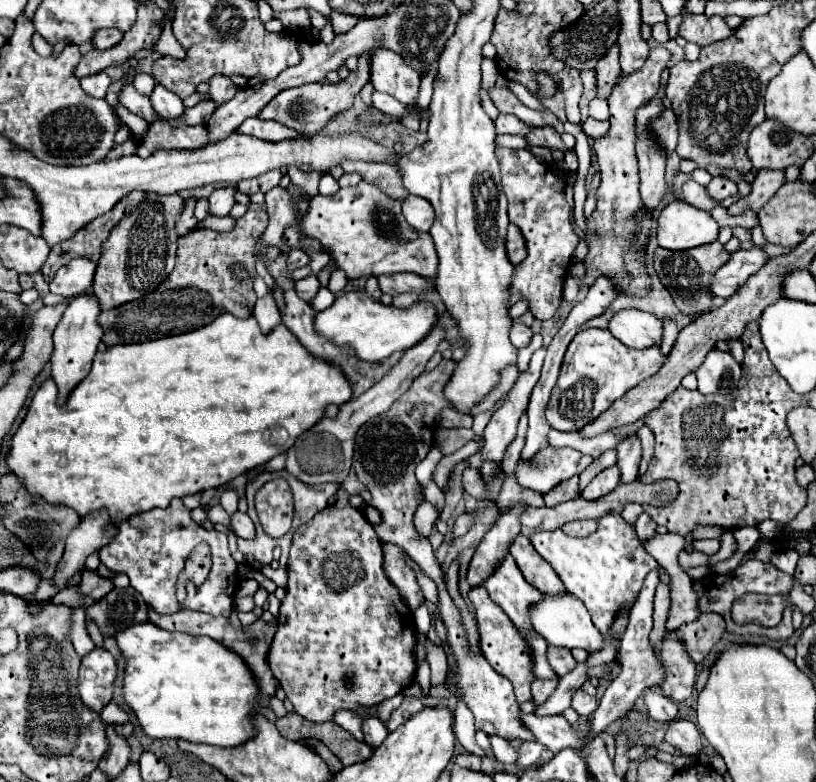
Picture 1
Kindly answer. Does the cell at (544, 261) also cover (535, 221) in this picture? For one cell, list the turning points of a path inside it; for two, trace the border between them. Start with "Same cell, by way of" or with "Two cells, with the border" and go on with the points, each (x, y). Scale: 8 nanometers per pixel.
Same cell, by way of (540, 243)

